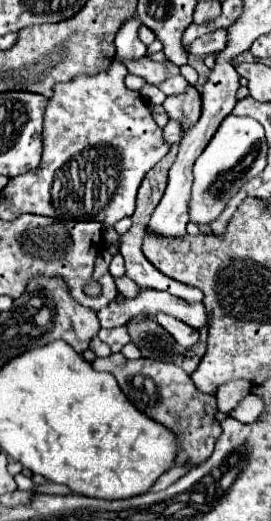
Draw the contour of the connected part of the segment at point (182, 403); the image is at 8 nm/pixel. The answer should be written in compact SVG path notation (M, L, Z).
M114 353L106 359L96 359L92 363L92 367L96 371L108 371L116 377L120 389L124 391L124 395L142 411L146 413L148 417L164 423L166 427L170 427L174 433L176 433L176 439L178 439L178 447L180 447L180 453L178 453L178 459L176 463L202 463L210 457L210 453L214 451L214 443L218 439L218 435L222 433L222 427L220 423L214 419L216 415L216 397L214 395L206 395L202 393L190 379L190 375L186 375L178 365L172 365L172 363L160 363L160 361L154 361L154 359L136 359L136 361L130 361L126 359L122 353Z

